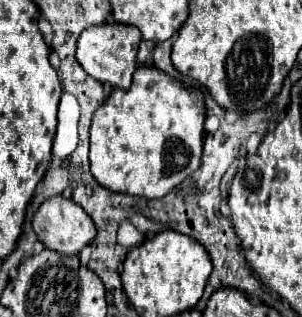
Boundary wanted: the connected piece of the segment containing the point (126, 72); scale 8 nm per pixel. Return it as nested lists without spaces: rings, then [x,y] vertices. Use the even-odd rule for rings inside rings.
[[[104,22],[100,26],[90,26],[82,32],[76,46],[76,60],[80,66],[98,82],[112,84],[116,88],[128,90],[132,82],[132,74],[136,70],[136,50],[142,42],[138,28],[118,24],[118,22]]]

